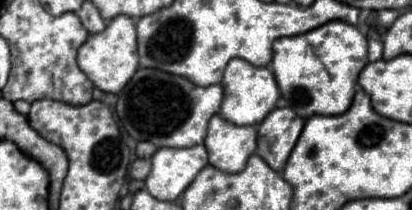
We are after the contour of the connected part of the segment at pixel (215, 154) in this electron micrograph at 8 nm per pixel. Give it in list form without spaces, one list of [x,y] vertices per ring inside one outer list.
[[[215,114],[205,138],[209,164],[223,172],[241,172],[257,148],[257,128],[237,126]]]

